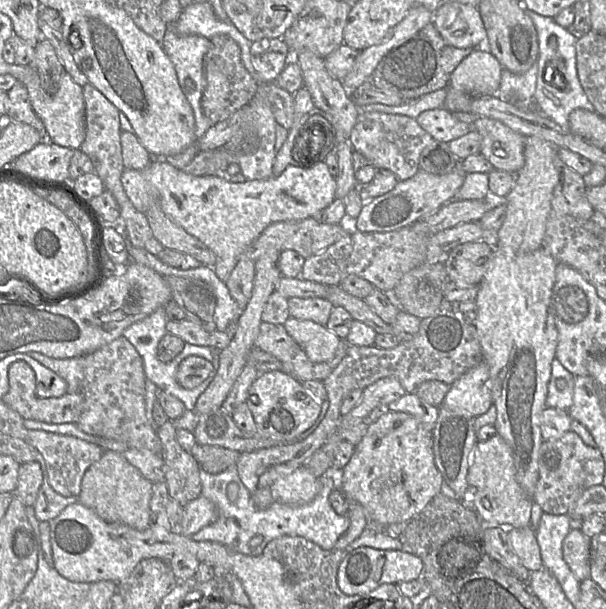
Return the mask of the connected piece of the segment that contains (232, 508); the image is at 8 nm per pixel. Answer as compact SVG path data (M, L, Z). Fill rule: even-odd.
M231 465L217 474L211 474L200 467L199 475L202 485L201 495L215 504L218 516L213 523L203 527L190 537L195 541L218 542L235 552L248 556L259 556L262 555L268 542L288 535L304 537L324 550L331 550L349 527L348 516L337 514L329 503L330 492L338 486L336 474L330 473L320 478L321 489L312 501L302 505L274 502L267 509L255 507L248 489L239 477L236 465ZM232 482L239 486L238 497L235 501L231 501L227 496L227 486ZM255 535L262 535L263 541L259 546L251 548L249 541Z

